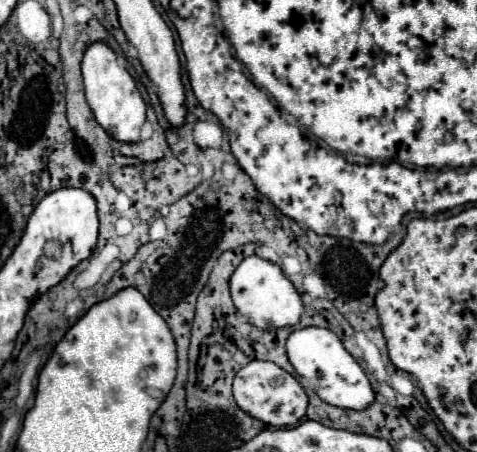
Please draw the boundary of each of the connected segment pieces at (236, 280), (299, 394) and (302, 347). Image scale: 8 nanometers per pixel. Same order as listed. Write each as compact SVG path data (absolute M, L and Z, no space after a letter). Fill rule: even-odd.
M257 256L245 258L237 266L237 270L233 272L233 276L231 276L231 298L233 298L239 314L245 316L249 324L253 324L255 328L261 328L261 330L279 330L279 328L285 328L285 326L295 326L301 318L301 312L303 312L303 302L301 302L293 282L281 272L281 268L277 264L267 262L263 258L257 258Z
M253 360L235 374L233 396L243 412L265 424L279 426L279 428L295 426L305 416L307 410L307 394L301 388L301 384L277 364L263 362L263 360Z
M327 328L295 330L287 340L287 356L295 372L315 384L315 392L323 402L345 410L365 410L373 404L375 392L369 384L367 374L343 348L343 342L335 332Z

